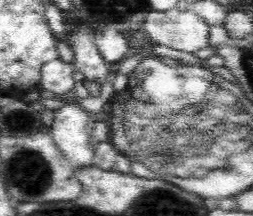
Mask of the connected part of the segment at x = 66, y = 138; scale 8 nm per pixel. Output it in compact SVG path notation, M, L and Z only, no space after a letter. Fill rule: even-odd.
M67 102L54 111L54 120L47 129L75 171L91 164L97 145L97 139L91 133L94 122L91 113L73 102Z

